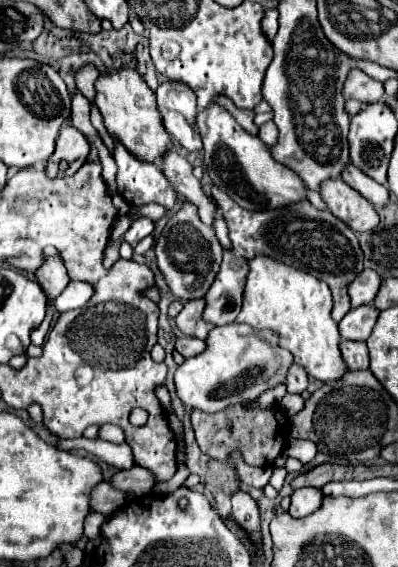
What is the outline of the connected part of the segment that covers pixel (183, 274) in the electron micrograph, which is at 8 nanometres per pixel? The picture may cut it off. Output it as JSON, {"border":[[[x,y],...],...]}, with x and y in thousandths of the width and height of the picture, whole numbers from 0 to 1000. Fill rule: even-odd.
{"border":[[[457,349],[452,370],[422,384],[412,406],[387,427],[387,441],[392,441],[397,473],[422,508],[442,526],[457,526],[457,529],[508,526],[523,515],[523,508],[533,504],[533,494],[553,480],[558,444],[563,444],[538,413],[538,402],[513,399],[503,392],[492,363],[467,349]]]}

